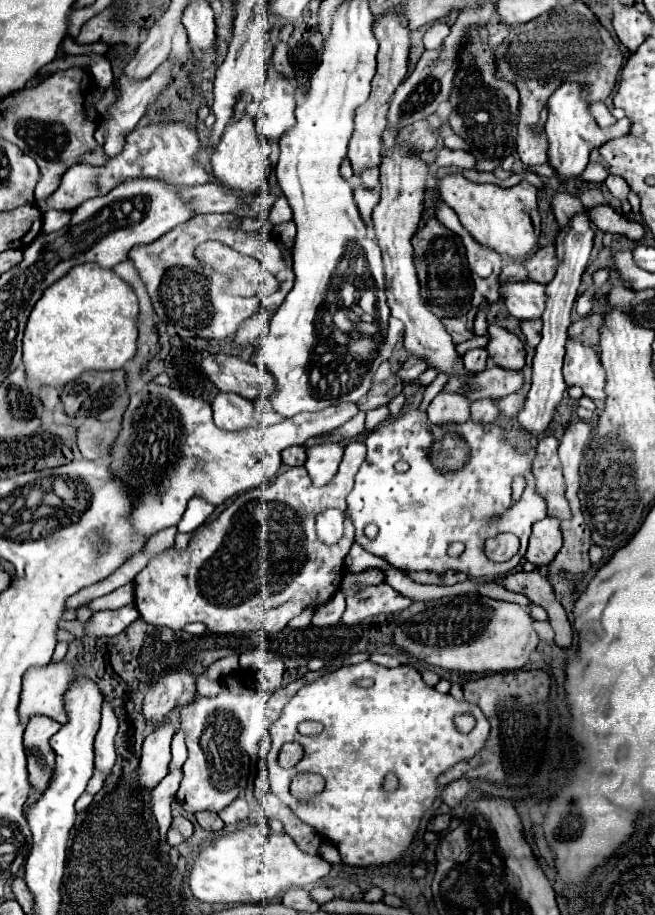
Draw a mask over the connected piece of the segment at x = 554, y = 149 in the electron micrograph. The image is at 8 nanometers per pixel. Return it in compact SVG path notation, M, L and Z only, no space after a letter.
M564 83L560 85L554 95L548 99L548 119L544 125L544 131L548 135L548 161L558 171L558 177L578 177L586 165L590 151L594 147L600 147L600 143L606 143L612 139L612 133L606 129L600 129L596 125L596 119L590 113L590 103L582 97L582 93L588 87L582 83Z

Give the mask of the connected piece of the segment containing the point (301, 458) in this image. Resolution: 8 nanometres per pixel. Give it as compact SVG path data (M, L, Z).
M292 447L282 451L282 463L288 467L302 467L306 463L306 447Z

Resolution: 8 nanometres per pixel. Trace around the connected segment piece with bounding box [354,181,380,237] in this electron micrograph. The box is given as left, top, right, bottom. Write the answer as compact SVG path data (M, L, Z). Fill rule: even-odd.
M358 181L356 189L354 189L354 199L356 199L356 205L358 205L360 217L366 223L366 227L370 229L370 237L372 237L372 229L374 229L374 225L372 225L372 211L374 211L374 207L380 201L380 193L376 193L374 189L368 189L366 185L362 185Z

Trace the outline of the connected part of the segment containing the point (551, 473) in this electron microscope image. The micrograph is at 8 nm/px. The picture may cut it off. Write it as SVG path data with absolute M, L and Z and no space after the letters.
M546 435L536 445L534 475L540 495L548 503L548 515L558 519L570 519L570 503L566 501L566 483L562 465L558 461L558 439Z

